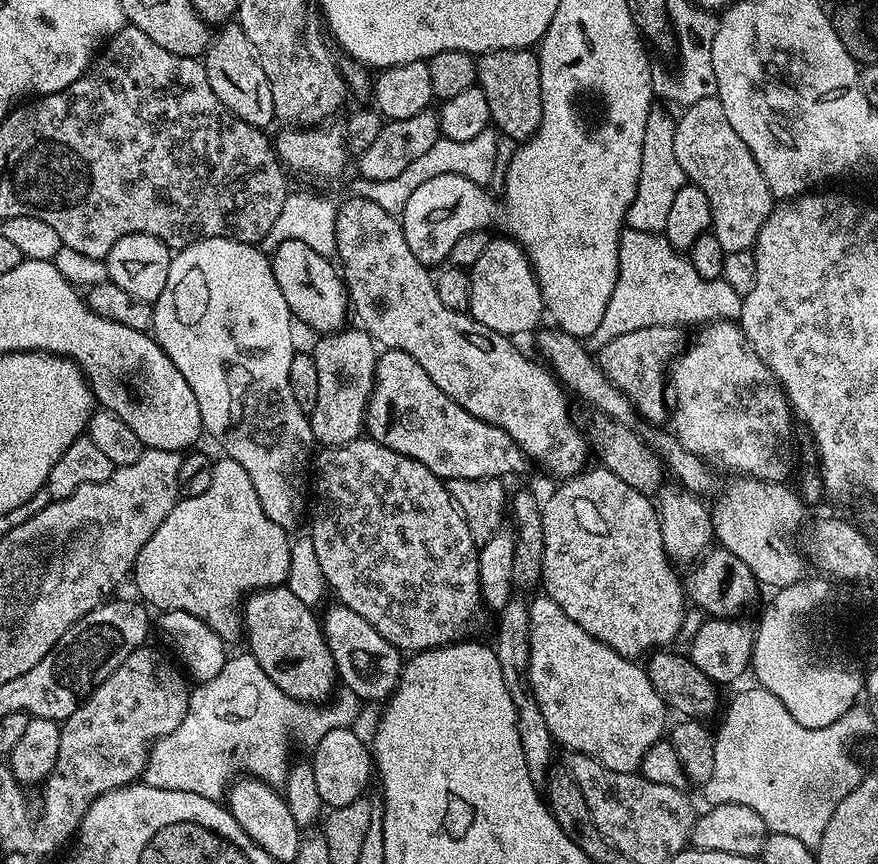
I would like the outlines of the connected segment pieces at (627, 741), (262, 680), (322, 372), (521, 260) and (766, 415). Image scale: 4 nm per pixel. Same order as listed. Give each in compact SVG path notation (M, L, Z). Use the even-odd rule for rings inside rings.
M540 594L536 601L531 601L528 638L528 680L555 743L565 744L568 752L586 754L602 762L602 766L610 766L610 770L637 771L646 750L650 750L650 746L661 740L666 732L666 705L654 690L647 671L641 665L639 668L635 659L610 650L598 642L598 638L586 634L586 630L582 630L582 626L578 626L578 622L574 622L574 618L570 618L566 610L562 610L562 606L546 594Z
M251 654L236 656L233 660L232 657L225 659L222 670L218 670L214 678L191 689L186 718L182 718L178 730L161 736L153 744L148 754L148 764L144 768L143 783L162 790L186 790L190 794L202 794L202 798L223 801L238 774L247 774L265 782L282 782L288 777L290 767L287 756L288 739L298 732L299 742L308 748L307 750L314 750L330 730L352 728L355 725L362 701L352 691L342 688L335 693L329 704L299 703L300 718L293 726L288 727L286 718L292 707L293 699L267 677L265 670L262 670L262 666ZM224 712L232 712L232 716L228 716L228 720L220 720ZM208 748L212 748L212 768L216 768L216 772L212 772L212 776L216 776L216 780L212 780L212 784L216 784L216 792L208 792Z
M345 326L338 332L330 332L319 337L314 347L316 365L318 366L318 402L310 414L312 422L312 439L324 448L337 449L357 439L365 431L364 416L368 413L368 399L372 393L372 383L376 377L376 357L378 345L363 328Z
M511 238L489 239L478 262L468 272L470 278L470 302L468 312L482 326L498 330L503 336L516 338L519 332L528 332L540 319L545 319L544 299L540 283L532 271L532 263L523 248Z
M718 320L703 325L697 332L700 333L696 344L689 343L670 365L670 396L674 401L670 408L671 431L686 450L705 462L729 468L732 474L752 476L755 480L787 481L792 472L794 413L779 378L748 345L739 323Z

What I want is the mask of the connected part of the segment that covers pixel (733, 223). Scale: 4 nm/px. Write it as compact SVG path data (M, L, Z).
M716 95L689 104L681 112L674 130L674 153L687 179L697 184L710 202L711 235L718 238L725 253L751 249L774 207L772 191L754 162L754 154L730 126Z

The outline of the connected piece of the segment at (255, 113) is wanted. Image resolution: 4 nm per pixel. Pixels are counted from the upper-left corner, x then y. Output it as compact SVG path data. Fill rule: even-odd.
M228 22L213 35L212 43L202 57L206 70L206 78L210 78L210 90L218 94L218 98L242 122L250 122L250 126L267 129L268 123L276 120L274 110L274 94L270 94L270 82L266 82L266 74L262 71L260 59L256 57L250 38L240 29L239 23Z

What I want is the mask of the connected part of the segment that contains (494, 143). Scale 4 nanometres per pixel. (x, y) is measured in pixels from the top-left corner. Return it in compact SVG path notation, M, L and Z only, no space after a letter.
M490 126L478 134L478 138L470 138L470 142L454 142L453 140L440 139L426 150L426 154L421 154L402 174L397 174L395 178L386 178L386 182L374 182L373 180L357 179L355 195L364 196L370 202L376 202L382 206L382 210L393 214L403 213L406 202L410 202L410 194L422 186L422 182L430 182L430 178L438 178L442 174L454 174L466 178L470 182L481 186L488 186L492 180L492 175L496 172L496 155L500 152L501 137L495 127Z

